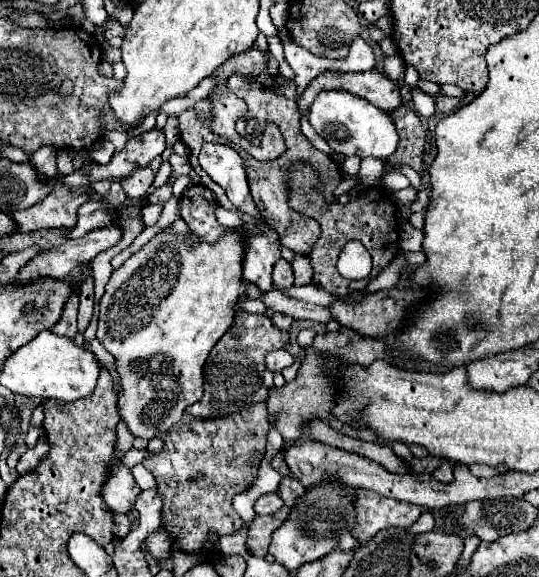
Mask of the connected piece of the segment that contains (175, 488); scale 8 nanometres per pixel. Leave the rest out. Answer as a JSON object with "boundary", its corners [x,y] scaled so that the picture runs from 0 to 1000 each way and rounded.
{"boundary":[[[492,697],[466,704],[462,711],[436,714],[417,724],[388,724],[388,728],[354,728],[347,735],[336,735],[332,745],[332,769],[306,769],[302,780],[280,794],[269,794],[262,804],[288,825],[291,835],[291,856],[302,867],[302,887],[299,887],[299,915],[321,929],[317,957],[340,957],[358,960],[365,957],[377,939],[384,936],[388,919],[399,919],[403,925],[417,929],[447,915],[447,898],[429,877],[429,867],[436,856],[458,849],[469,832],[477,828],[481,804],[492,790],[492,769],[495,769],[495,704]]]}

